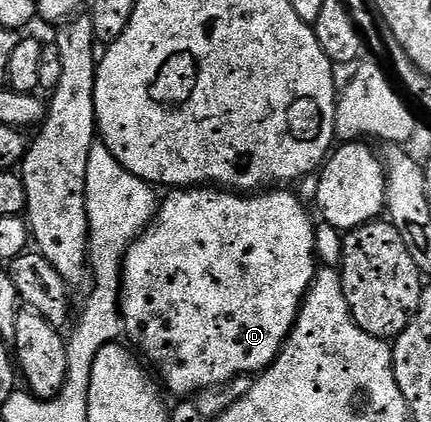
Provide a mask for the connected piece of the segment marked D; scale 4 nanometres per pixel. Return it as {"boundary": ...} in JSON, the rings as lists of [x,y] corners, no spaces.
{"boundary":[[[195,186],[193,188],[180,188],[169,193],[170,197],[167,198],[166,201],[159,203],[156,208],[156,215],[153,220],[151,220],[149,226],[142,231],[140,235],[138,235],[131,243],[130,248],[126,252],[125,258],[122,260],[122,278],[120,281],[120,319],[122,321],[122,327],[124,329],[125,335],[128,337],[130,335],[129,343],[133,345],[135,349],[147,361],[148,359],[154,363],[153,371],[157,373],[159,372],[162,375],[161,383],[164,385],[166,383],[165,391],[167,393],[175,392],[178,395],[178,398],[190,398],[193,392],[202,392],[205,388],[214,388],[217,384],[226,384],[229,380],[234,380],[237,376],[250,376],[253,377],[255,374],[261,374],[266,371],[267,368],[273,364],[274,359],[282,353],[282,346],[286,343],[287,340],[290,339],[290,332],[294,328],[294,324],[298,320],[299,314],[302,313],[302,304],[306,300],[306,295],[308,294],[308,290],[312,286],[312,282],[314,281],[314,273],[318,271],[320,267],[320,261],[318,261],[318,240],[314,237],[314,220],[315,217],[312,215],[310,217],[310,212],[307,205],[304,203],[301,196],[298,195],[297,191],[291,190],[290,192],[286,186],[274,186],[269,190],[259,191],[257,194],[243,194],[241,192],[235,192],[233,190],[227,190],[221,186]]]}

